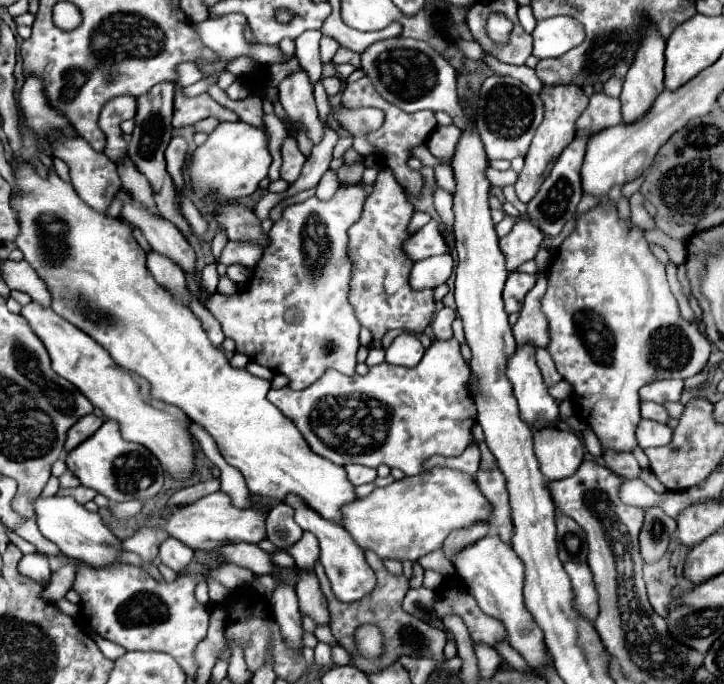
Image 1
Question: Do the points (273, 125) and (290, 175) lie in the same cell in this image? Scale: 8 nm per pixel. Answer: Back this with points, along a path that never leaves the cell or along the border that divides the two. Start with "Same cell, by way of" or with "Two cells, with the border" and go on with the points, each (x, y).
Two cells, with the border (280, 178), (280, 169), (282, 164), (282, 156), (280, 149), (283, 140), (292, 133)

